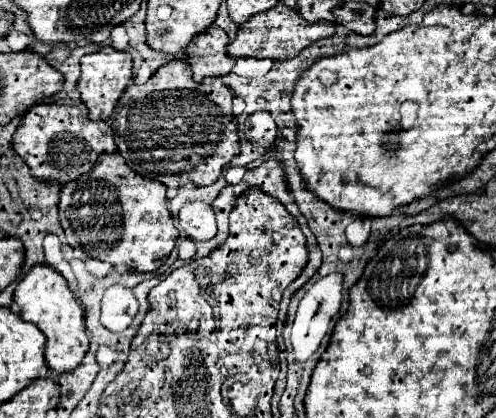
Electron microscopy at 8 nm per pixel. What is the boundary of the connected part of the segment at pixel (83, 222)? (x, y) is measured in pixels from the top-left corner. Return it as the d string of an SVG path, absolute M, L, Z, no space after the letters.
M119 153L101 155L95 167L83 175L83 179L79 177L61 189L59 219L71 247L81 247L93 259L107 261L111 265L125 265L131 271L157 271L171 255L179 237L179 231L175 229L173 217L167 209L165 187L131 171Z

